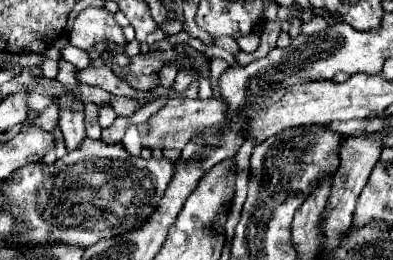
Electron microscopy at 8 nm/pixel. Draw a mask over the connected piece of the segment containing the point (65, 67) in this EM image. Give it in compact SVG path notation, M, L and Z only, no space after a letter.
M60 62L60 70L56 76L58 82L62 82L68 90L72 90L78 82L76 82L76 68L70 62Z

